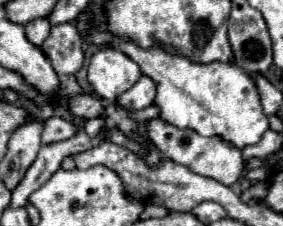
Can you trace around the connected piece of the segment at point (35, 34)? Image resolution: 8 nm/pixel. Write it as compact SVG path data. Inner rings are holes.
M38 18L34 22L28 22L24 28L26 28L28 40L36 46L42 46L42 42L48 38L48 34L52 30L52 24L50 24L48 18Z

